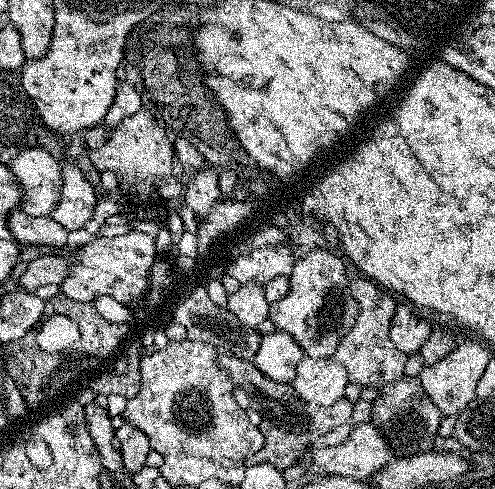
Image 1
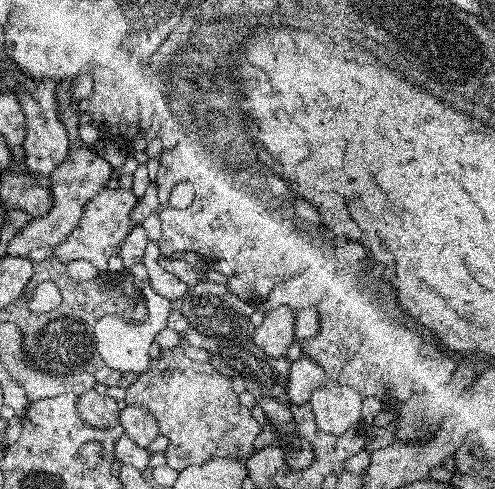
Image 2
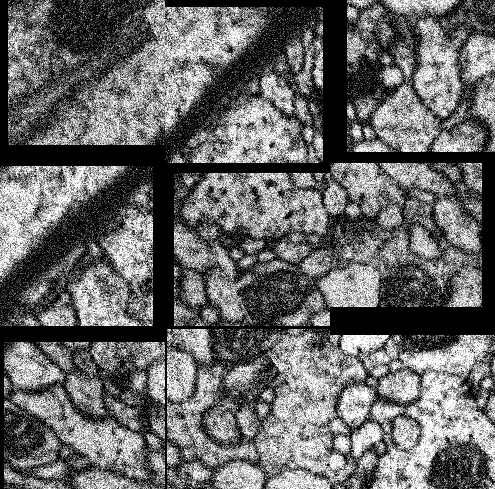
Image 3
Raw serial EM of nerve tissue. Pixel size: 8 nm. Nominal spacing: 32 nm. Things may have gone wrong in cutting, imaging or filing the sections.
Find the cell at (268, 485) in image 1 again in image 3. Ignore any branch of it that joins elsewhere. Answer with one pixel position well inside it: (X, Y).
(241, 480)

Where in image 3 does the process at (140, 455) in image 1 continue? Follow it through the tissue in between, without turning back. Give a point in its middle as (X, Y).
(353, 407)

